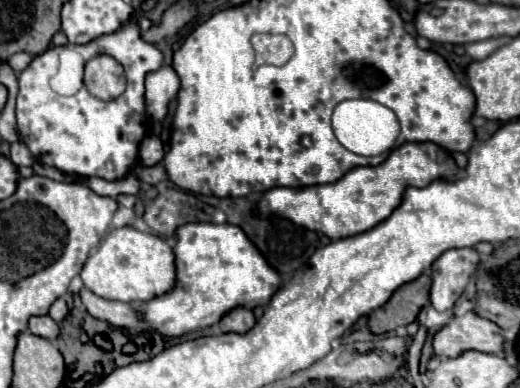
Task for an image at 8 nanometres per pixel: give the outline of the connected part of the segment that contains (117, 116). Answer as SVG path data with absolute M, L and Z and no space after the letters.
M134 22L124 24L116 34L100 36L88 44L72 46L84 60L100 54L116 58L128 78L126 92L110 102L94 98L88 90L78 90L74 96L60 96L50 88L50 78L58 70L58 48L48 48L36 56L20 74L20 90L16 96L16 120L20 140L28 146L40 164L54 166L66 174L98 176L104 180L120 180L138 160L138 144L148 130L148 114L144 106L146 74L162 66L162 52L142 40L140 28Z

